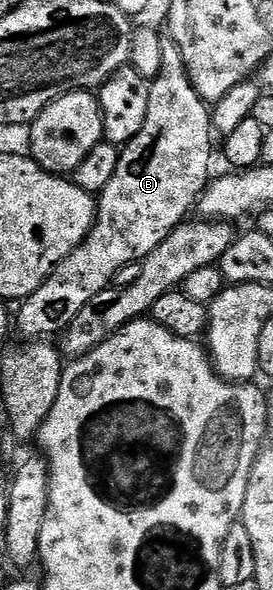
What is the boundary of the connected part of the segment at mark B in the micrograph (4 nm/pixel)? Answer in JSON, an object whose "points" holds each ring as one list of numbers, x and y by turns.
{"points":[[169,36,163,37,162,40,162,63,160,64,160,72,156,72,154,78,149,79,150,91,148,92,148,116,144,116,144,128,140,128,140,132,136,132,136,136,125,146,121,147,118,163,116,164,116,173,112,176,112,180,108,180,108,184,102,193,97,195,96,209,94,211,94,227,88,232,88,236,83,242,63,260,60,265,53,270,48,276,48,280,44,280,44,284,40,284,40,288,36,288,36,292,32,292,32,296,28,296,21,303,22,306,16,310,16,330,23,334,26,340,46,340,54,334,61,335,62,331,68,328,68,324,72,324,72,320,76,320,76,316,80,313,80,308,84,308,84,304,88,304,88,300,92,300,92,296,96,296,100,292,111,289,116,272,120,272,120,268,124,268,133,262,141,264,144,259,153,252,154,249,160,248,160,244,164,244,164,240,168,240,168,236,175,230,181,222,187,221,189,210,193,211,198,205,198,199,205,192,208,183,211,181,210,174,210,149,213,148,214,142,210,139,212,135,212,110,196,92,196,88,192,84,192,80,188,76,184,68,184,62,180,56,179,49]]}

